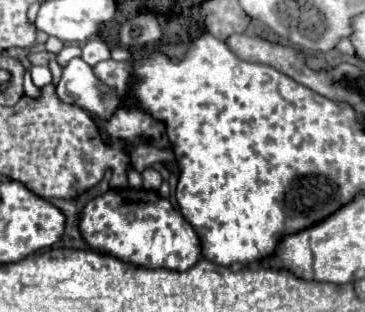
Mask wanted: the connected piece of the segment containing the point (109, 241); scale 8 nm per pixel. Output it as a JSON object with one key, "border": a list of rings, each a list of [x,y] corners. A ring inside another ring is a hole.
{"border":[[[107,188],[83,206],[79,212],[79,230],[89,250],[109,254],[137,268],[167,268],[185,272],[203,260],[201,240],[195,228],[191,228],[169,198],[163,198],[155,190]]]}

